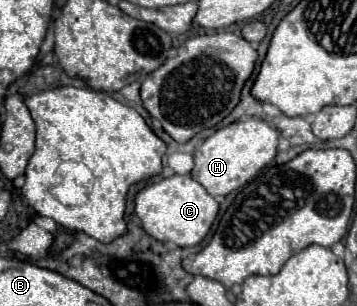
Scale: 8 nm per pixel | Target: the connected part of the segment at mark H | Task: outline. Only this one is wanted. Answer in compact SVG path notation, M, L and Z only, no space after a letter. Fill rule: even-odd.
M249 117L247 121L235 121L227 127L221 127L211 137L207 137L203 145L193 153L195 167L191 171L191 177L199 181L205 191L216 200L231 193L237 195L247 181L255 178L265 165L273 161L277 153L277 139L279 131L259 117Z

